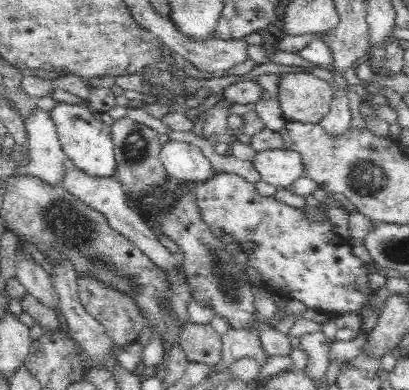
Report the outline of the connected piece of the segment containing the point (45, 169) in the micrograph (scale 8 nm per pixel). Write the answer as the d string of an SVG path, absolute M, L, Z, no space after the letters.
M38 109L25 124L29 141L30 162L24 167L26 175L36 176L51 186L63 186L67 156L61 148L56 126L49 112Z

